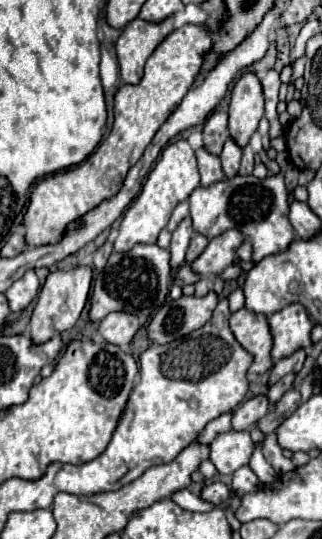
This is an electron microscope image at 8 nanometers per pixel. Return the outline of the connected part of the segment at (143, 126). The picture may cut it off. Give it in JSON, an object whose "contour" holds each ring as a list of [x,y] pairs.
{"contour":[[[186,24],[170,32],[156,46],[146,62],[144,76],[136,86],[124,84],[118,88],[114,104],[114,130],[108,134],[108,138],[102,140],[100,146],[80,166],[50,174],[44,180],[36,182],[24,214],[26,242],[30,246],[58,242],[70,222],[84,216],[88,210],[96,208],[102,200],[114,196],[120,190],[128,170],[142,158],[158,128],[178,108],[178,104],[198,78],[202,54],[208,52],[210,46],[212,40],[202,26]]]}

